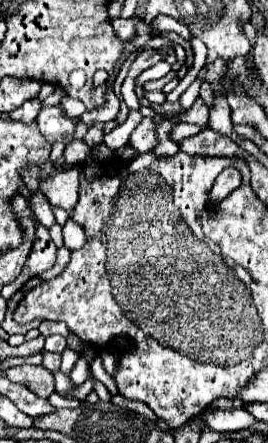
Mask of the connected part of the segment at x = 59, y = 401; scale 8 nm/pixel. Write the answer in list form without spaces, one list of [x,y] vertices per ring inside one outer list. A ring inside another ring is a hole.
[[[53,393],[51,397],[49,397],[49,403],[55,407],[55,409],[62,409],[62,408],[68,408],[68,409],[76,409],[81,405],[81,401],[69,399],[69,397],[65,397],[65,395],[61,395],[61,393]]]

